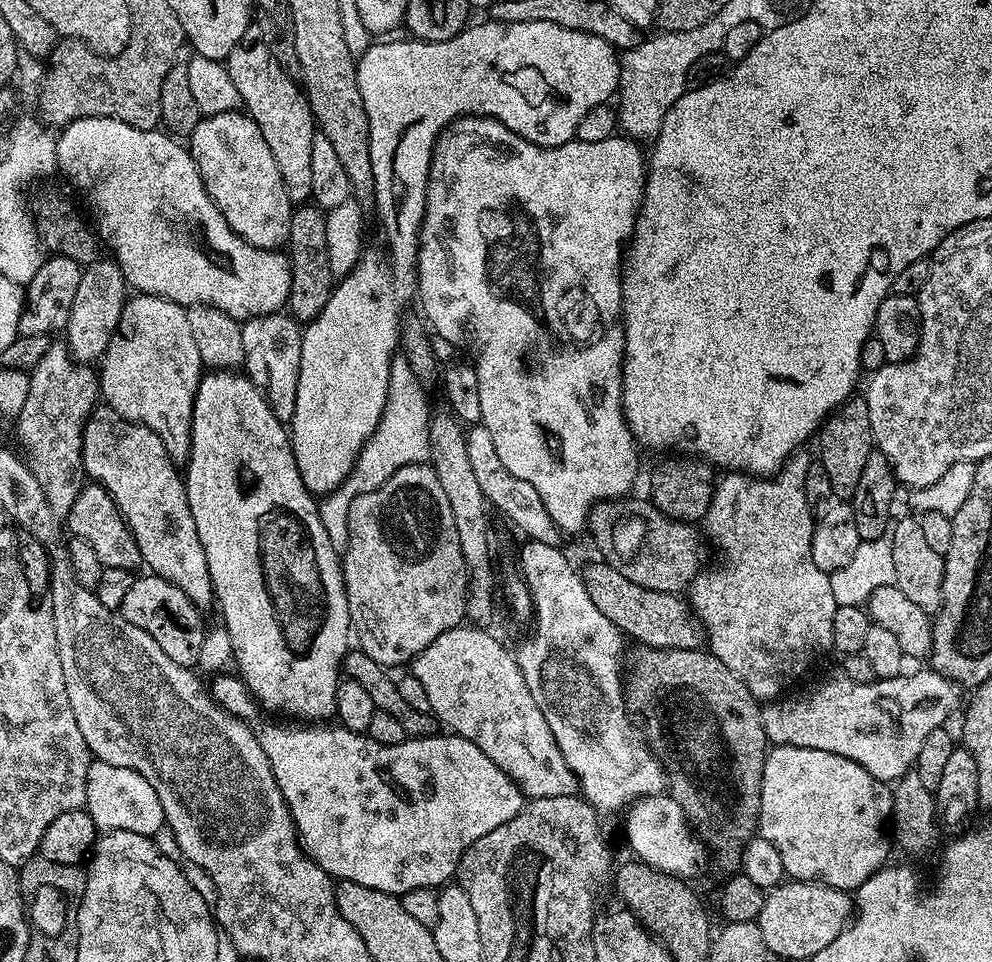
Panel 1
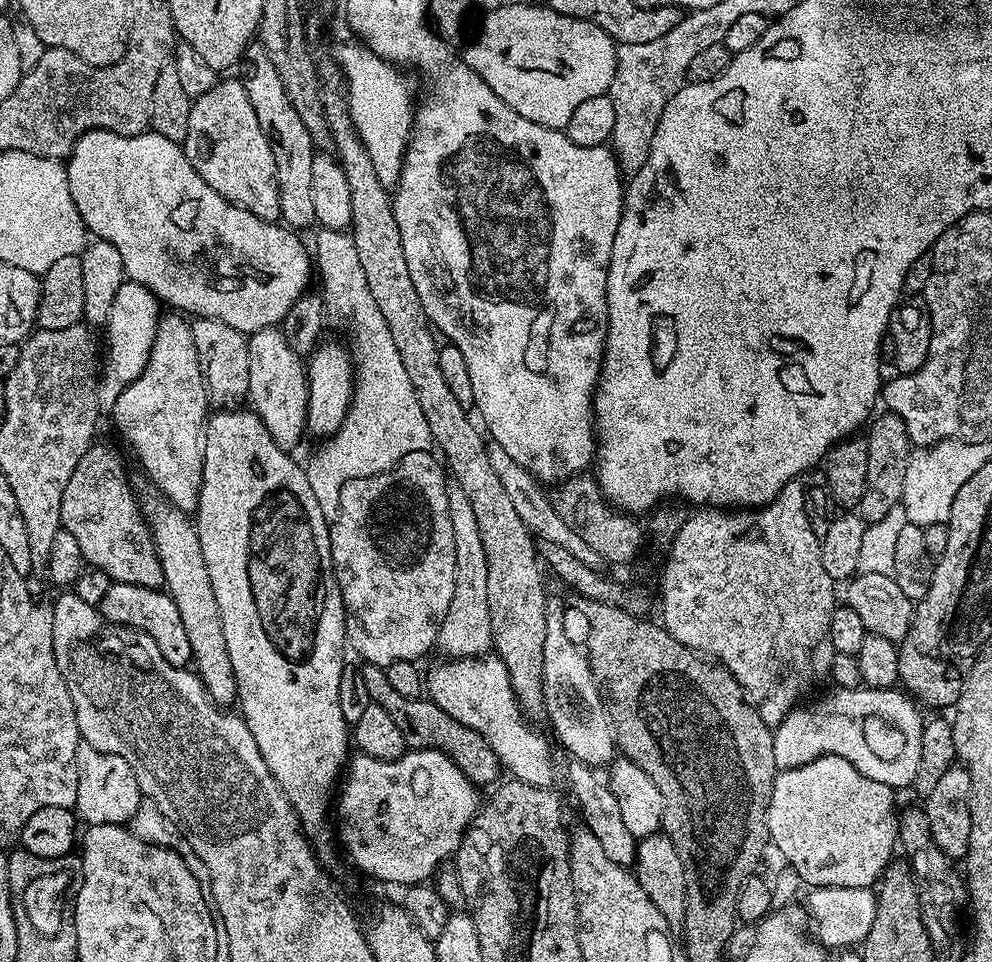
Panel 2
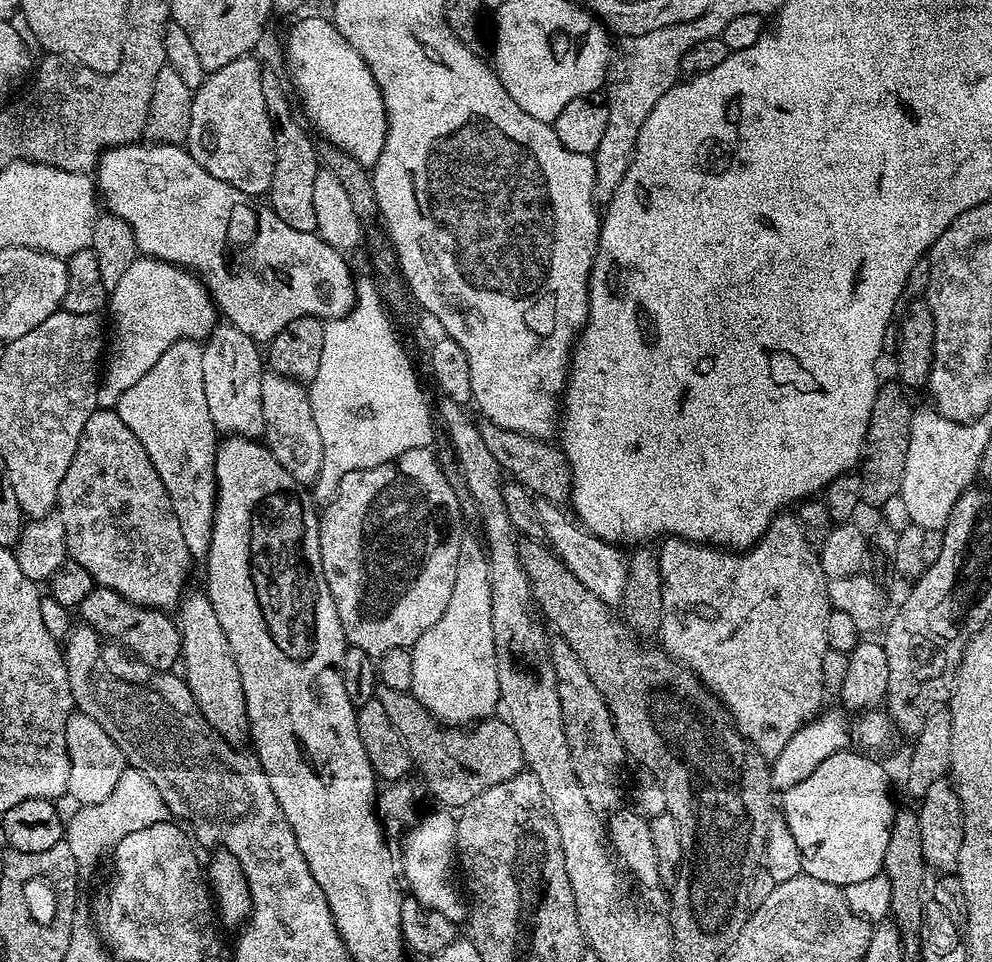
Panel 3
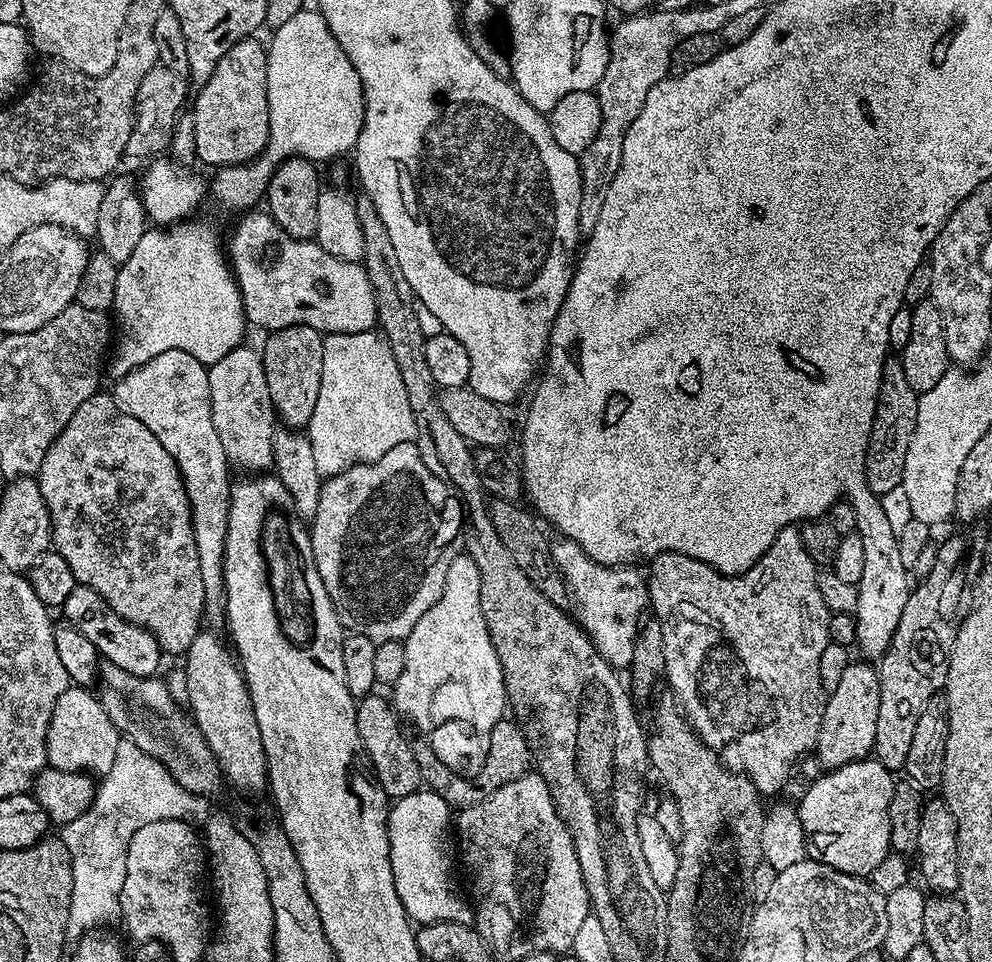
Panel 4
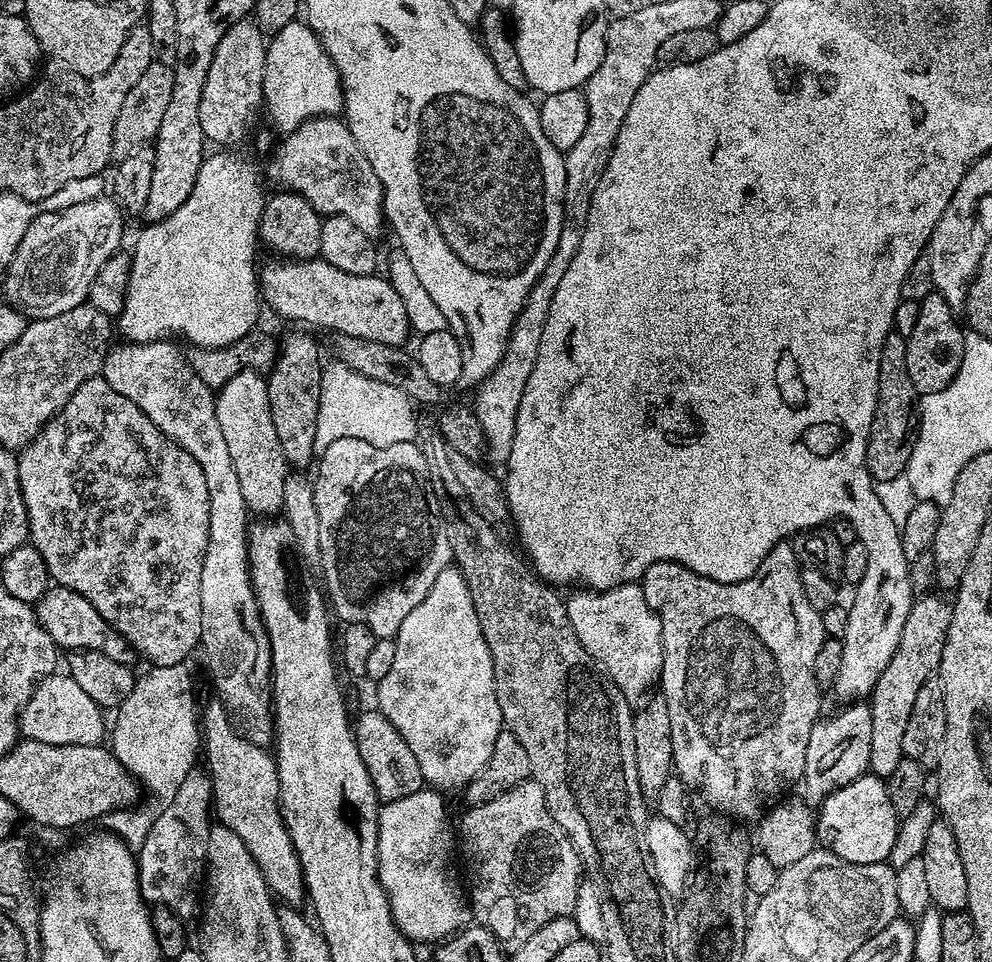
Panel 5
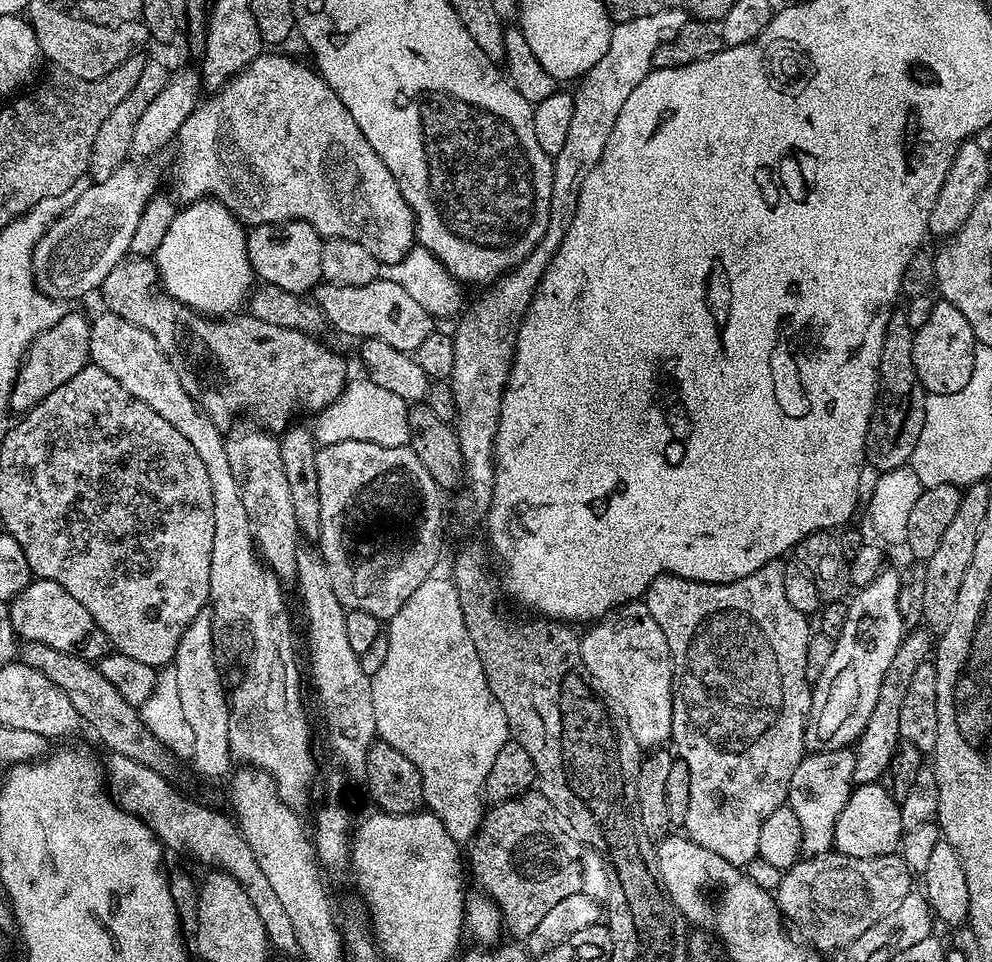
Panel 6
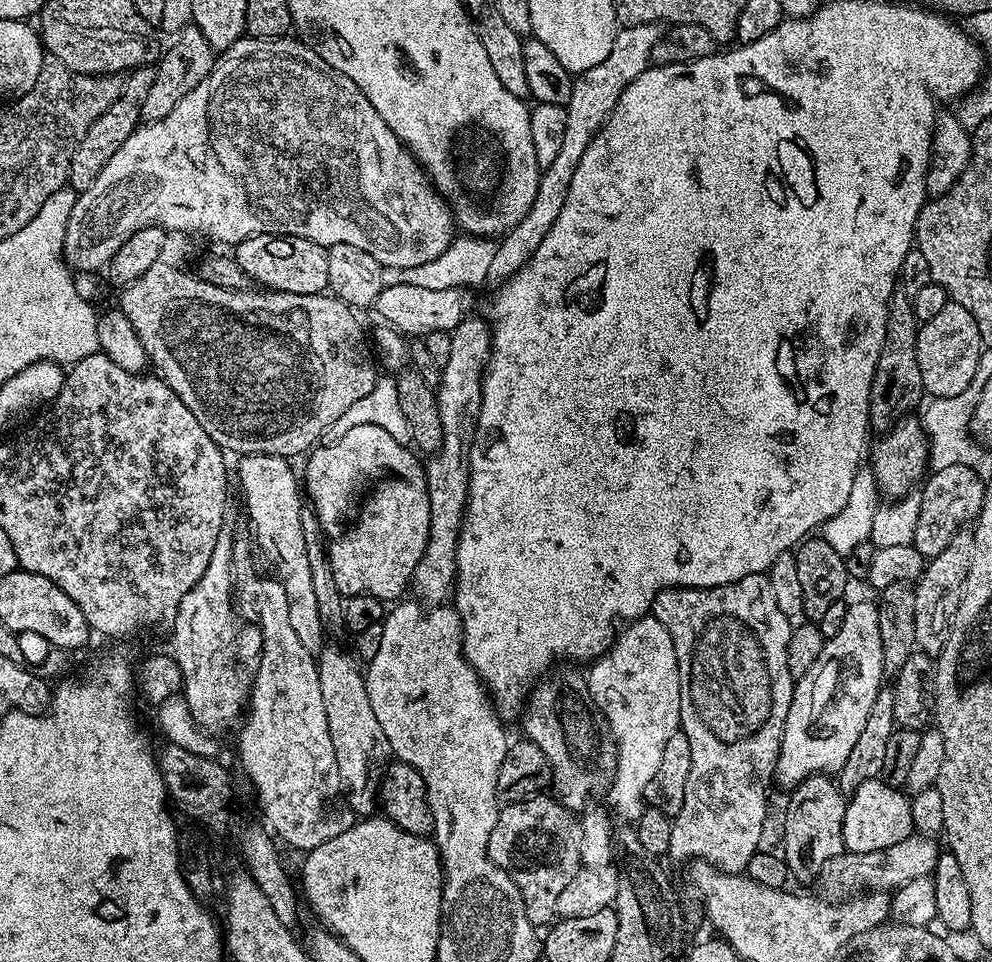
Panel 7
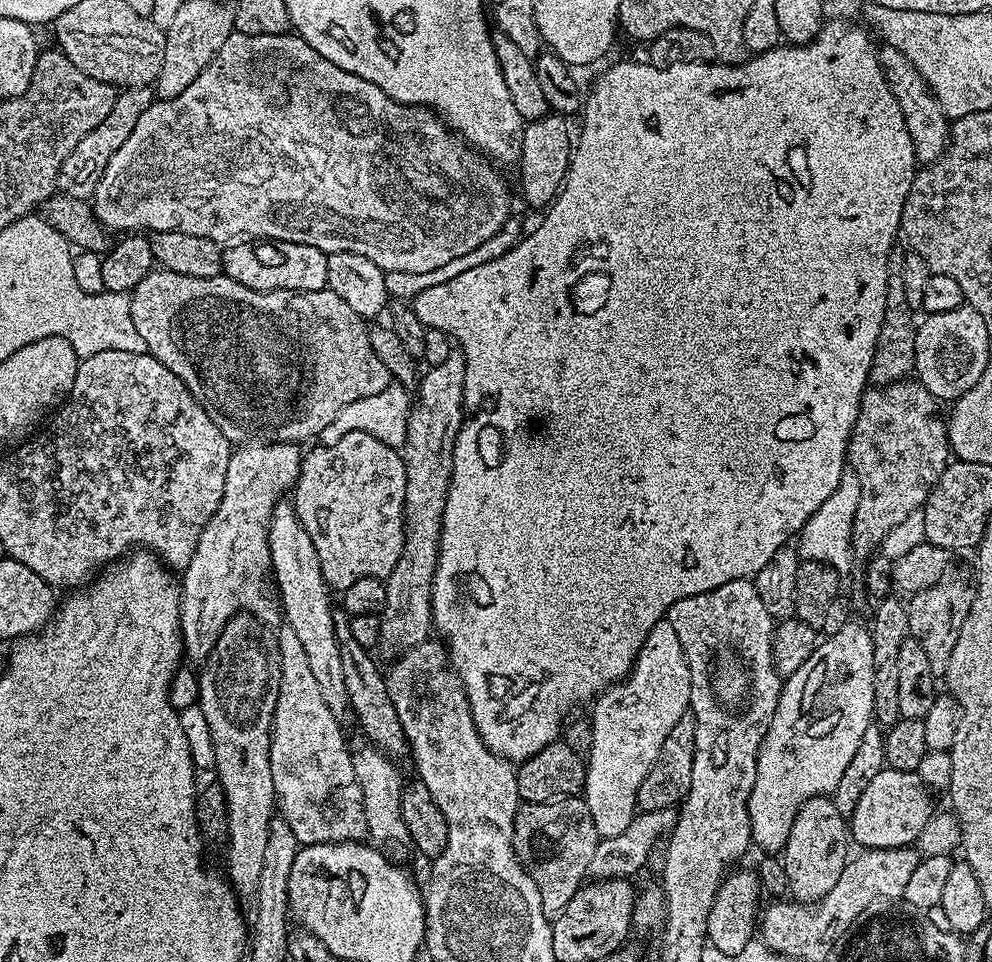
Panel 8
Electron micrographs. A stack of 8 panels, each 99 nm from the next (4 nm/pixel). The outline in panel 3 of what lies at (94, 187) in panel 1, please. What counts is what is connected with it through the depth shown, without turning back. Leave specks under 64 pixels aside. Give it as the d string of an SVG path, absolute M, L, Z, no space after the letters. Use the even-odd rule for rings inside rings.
M137 142L135 144L124 144L121 148L110 148L100 157L100 163L94 169L94 183L102 197L104 204L111 215L122 218L130 226L130 230L136 239L137 249L145 256L153 256L156 260L165 260L171 264L176 264L179 268L186 268L189 272L199 276L208 293L212 296L212 302L216 305L219 315L224 316L231 327L242 330L252 340L257 342L270 342L294 318L303 316L317 316L319 320L329 321L342 318L354 306L356 301L356 280L352 272L348 269L345 253L339 252L334 246L327 244L322 237L315 232L303 232L294 230L274 214L274 210L267 203L261 202L255 196L248 196L242 190L230 186L230 182L222 182L214 178L214 174L206 174L198 162L188 152L187 147L179 144L153 144L151 142Z

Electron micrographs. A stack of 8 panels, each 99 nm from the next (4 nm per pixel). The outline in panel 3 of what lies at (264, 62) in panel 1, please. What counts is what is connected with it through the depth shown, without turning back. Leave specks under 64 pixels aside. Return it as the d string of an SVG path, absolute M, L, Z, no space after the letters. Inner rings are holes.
M268 71L263 73L262 98L266 98L266 110L272 119L274 150L276 151L272 188L266 194L266 200L274 210L274 214L278 214L282 222L286 222L286 226L303 232L315 232L318 217L314 211L314 178L321 169L318 163L318 148L315 143L312 145L312 140L308 137L309 129L303 123L300 125L296 121L296 116L292 113L293 101L286 88L285 92L274 73Z

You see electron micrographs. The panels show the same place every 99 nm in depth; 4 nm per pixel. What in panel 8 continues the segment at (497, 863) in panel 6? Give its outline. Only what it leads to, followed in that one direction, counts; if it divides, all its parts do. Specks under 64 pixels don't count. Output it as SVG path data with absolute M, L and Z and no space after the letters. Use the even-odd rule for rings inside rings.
M561 798L550 800L547 804L524 804L517 812L512 845L516 851L516 859L527 868L542 894L542 914L546 914L548 921L560 917L562 910L566 910L570 898L574 898L576 891L585 883L590 858L594 858L594 850L601 839L594 826L594 818L583 798Z

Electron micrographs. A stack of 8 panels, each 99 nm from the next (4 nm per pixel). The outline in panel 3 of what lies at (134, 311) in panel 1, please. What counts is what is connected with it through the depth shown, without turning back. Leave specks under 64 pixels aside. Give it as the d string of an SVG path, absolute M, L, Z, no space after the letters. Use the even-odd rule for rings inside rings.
M179 340L146 370L140 381L134 382L126 394L116 403L114 411L134 430L134 438L142 442L142 450L150 458L154 470L158 470L158 478L162 478L162 486L166 486L166 494L170 494L170 506L174 506L174 514L178 518L178 527L182 529L182 538L186 542L186 550L190 550L193 558L207 557L212 538L212 527L216 517L216 449L218 433L210 418L210 410L206 407L206 386L202 386L202 354L203 347L195 340Z

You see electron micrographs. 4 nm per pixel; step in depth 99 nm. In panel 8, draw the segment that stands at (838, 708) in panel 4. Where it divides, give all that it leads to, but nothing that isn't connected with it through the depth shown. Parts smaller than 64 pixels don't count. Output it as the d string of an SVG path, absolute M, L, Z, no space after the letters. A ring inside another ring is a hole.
M815 796L810 798L798 810L794 822L790 826L790 838L786 840L782 849L782 861L785 866L786 878L790 896L793 901L801 904L815 905L838 883L842 878L842 870L850 859L850 824L842 814L838 814L838 806L828 796Z

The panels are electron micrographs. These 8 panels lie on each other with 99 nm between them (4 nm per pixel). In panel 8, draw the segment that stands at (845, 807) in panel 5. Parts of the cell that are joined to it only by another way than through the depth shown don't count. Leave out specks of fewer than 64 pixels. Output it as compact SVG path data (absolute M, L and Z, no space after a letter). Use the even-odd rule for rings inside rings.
M885 766L870 781L870 786L866 786L862 798L858 798L858 806L854 806L854 814L850 818L851 839L855 843L857 840L859 847L864 850L915 845L934 811L931 795L933 793L915 772L903 772Z

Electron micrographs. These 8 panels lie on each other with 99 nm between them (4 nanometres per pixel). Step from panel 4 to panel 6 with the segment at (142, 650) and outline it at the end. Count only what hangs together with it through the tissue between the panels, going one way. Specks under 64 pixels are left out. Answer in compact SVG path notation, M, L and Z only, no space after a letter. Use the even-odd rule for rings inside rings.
M33 579L31 584L22 590L8 604L10 622L14 626L17 637L21 641L42 642L54 650L62 650L66 654L74 654L83 660L99 662L110 652L110 645L106 634L90 618L86 606L79 604L71 594L66 594L58 582L49 580Z

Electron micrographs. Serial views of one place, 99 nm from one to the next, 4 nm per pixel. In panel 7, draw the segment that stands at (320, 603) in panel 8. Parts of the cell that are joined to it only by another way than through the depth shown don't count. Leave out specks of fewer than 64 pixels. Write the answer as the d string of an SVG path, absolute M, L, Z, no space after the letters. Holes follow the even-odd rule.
M241 455L239 460L240 488L244 491L244 504L248 507L248 516L252 519L252 528L256 531L256 540L260 543L261 550L276 563L275 575L286 590L290 626L308 652L319 653L326 644L326 629L318 614L310 561L306 558L306 538L302 538L302 518L305 513L300 509L302 484L298 479L298 472L282 456Z

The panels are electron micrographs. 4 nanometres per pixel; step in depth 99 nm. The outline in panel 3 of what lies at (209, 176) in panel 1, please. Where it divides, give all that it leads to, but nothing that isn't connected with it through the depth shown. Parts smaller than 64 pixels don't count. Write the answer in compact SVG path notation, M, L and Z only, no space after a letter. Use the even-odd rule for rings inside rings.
M249 54L234 58L234 62L226 62L226 66L205 75L202 86L192 94L186 147L194 162L198 162L206 174L214 174L214 178L230 182L230 186L242 190L246 195L260 198L272 188L276 151L272 119L266 110L266 98L262 98L262 67L254 57Z

